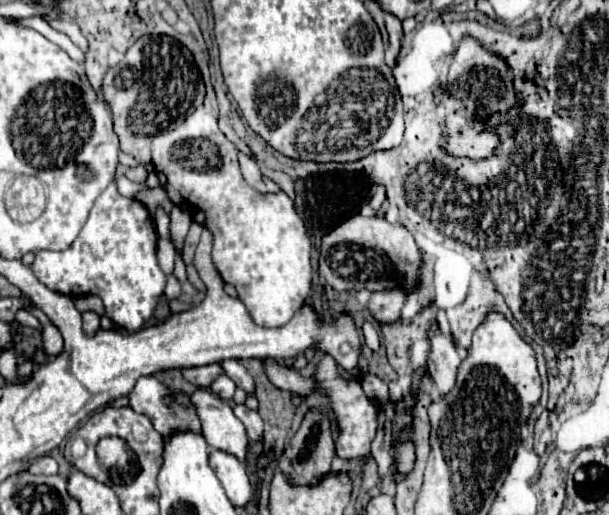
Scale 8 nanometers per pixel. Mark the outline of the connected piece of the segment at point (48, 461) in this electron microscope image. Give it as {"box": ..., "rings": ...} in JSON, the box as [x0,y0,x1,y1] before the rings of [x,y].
{"box":[28,456,58,474],"rings":[[[40,456],[34,462],[30,462],[28,466],[30,474],[56,474],[58,472],[58,464],[52,456]]]}

